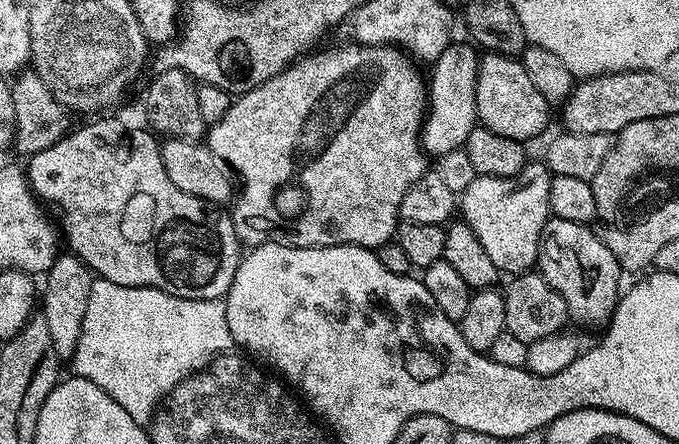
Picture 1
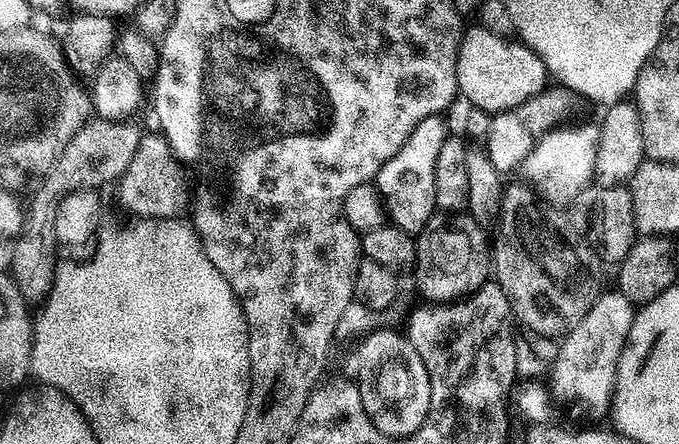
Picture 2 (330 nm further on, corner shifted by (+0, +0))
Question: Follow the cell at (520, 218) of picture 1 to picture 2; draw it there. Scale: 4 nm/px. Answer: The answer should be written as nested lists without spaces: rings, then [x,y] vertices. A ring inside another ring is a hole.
[[[595,123],[581,128],[561,126],[547,132],[520,165],[519,175],[524,175],[530,188],[541,201],[552,204],[568,204],[576,195],[583,193],[593,183],[594,158],[598,146],[599,127]]]

